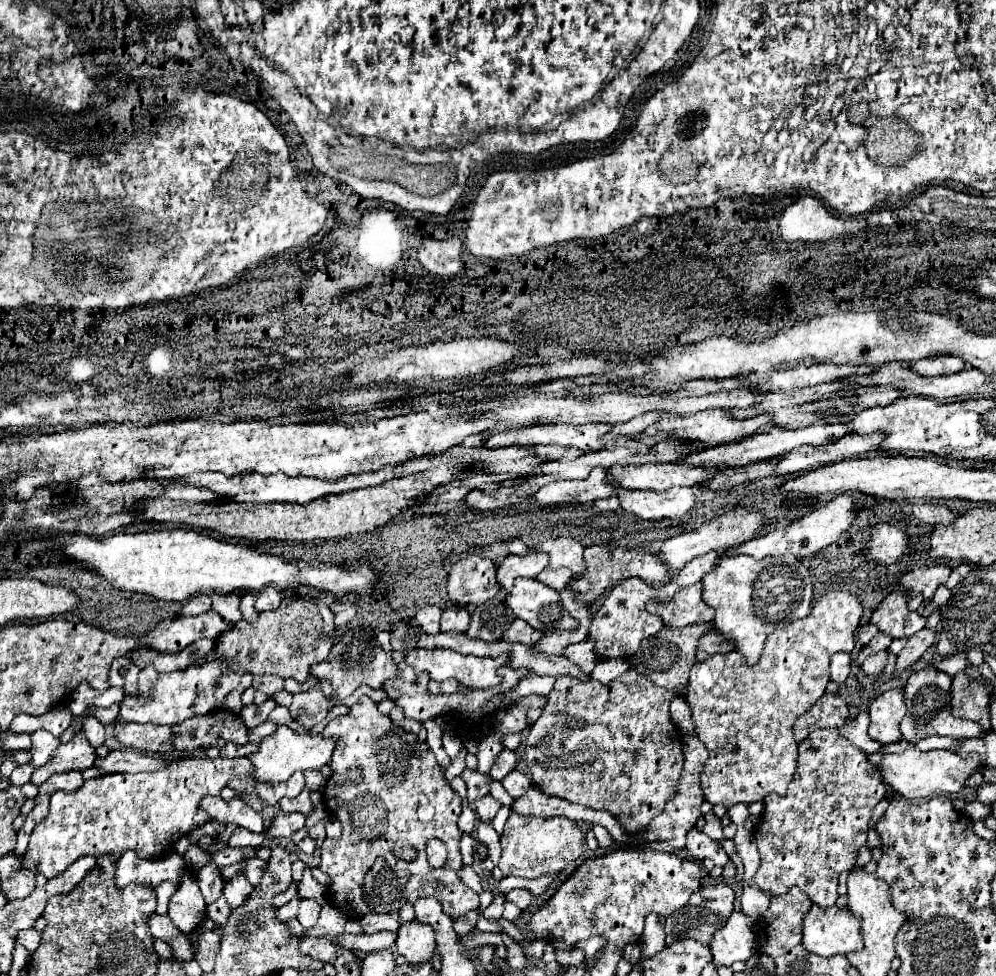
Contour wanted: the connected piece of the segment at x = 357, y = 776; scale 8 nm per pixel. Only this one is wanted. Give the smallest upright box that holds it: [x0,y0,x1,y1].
[319,696,479,918]

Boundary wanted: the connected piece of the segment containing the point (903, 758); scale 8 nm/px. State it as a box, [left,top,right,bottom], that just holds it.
[875,748,979,800]

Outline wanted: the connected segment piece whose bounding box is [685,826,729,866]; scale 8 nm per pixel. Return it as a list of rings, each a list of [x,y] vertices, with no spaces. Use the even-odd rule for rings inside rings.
[[[697,826],[687,832],[687,846],[685,846],[685,850],[687,850],[693,858],[699,858],[699,860],[711,858],[717,866],[723,866],[723,864],[729,860],[727,854],[725,854],[725,850],[723,850],[723,846],[721,846],[721,842],[709,838],[709,836],[707,836],[703,830],[699,830]]]

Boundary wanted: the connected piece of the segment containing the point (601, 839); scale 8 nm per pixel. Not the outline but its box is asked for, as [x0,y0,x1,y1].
[593,826,613,848]

